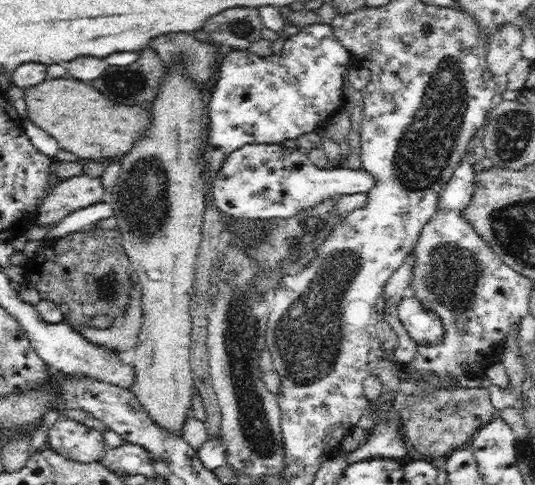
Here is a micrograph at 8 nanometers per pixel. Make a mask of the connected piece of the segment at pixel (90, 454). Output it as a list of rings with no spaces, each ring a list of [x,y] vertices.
[[[63,416],[49,428],[47,440],[65,458],[85,464],[100,461],[107,449],[101,431]]]

